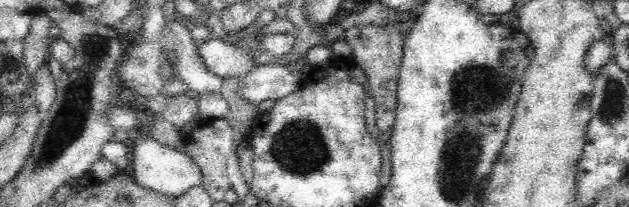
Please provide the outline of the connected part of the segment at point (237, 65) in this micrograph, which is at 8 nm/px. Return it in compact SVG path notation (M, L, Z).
M215 38L207 40L199 46L199 53L208 70L222 78L240 78L256 65L250 50L234 45L234 38L227 41Z

